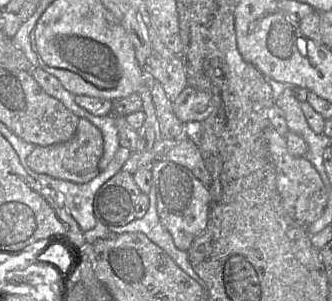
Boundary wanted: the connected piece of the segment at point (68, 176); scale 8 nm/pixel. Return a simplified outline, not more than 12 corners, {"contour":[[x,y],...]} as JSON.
{"contour":[[80,118],[70,140],[36,146],[37,173],[84,184],[100,173],[103,136]]}

